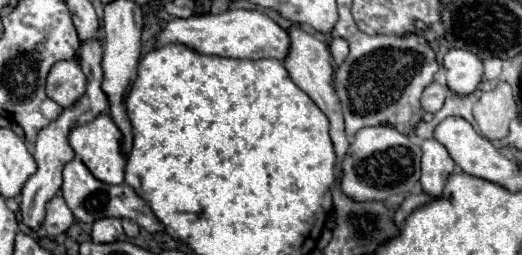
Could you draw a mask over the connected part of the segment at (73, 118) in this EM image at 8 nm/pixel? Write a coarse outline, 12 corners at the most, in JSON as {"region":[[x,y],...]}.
{"region":[[102,38],[80,46],[88,102],[38,132],[38,170],[22,188],[22,222],[38,228],[74,158],[68,132],[108,108]]}

